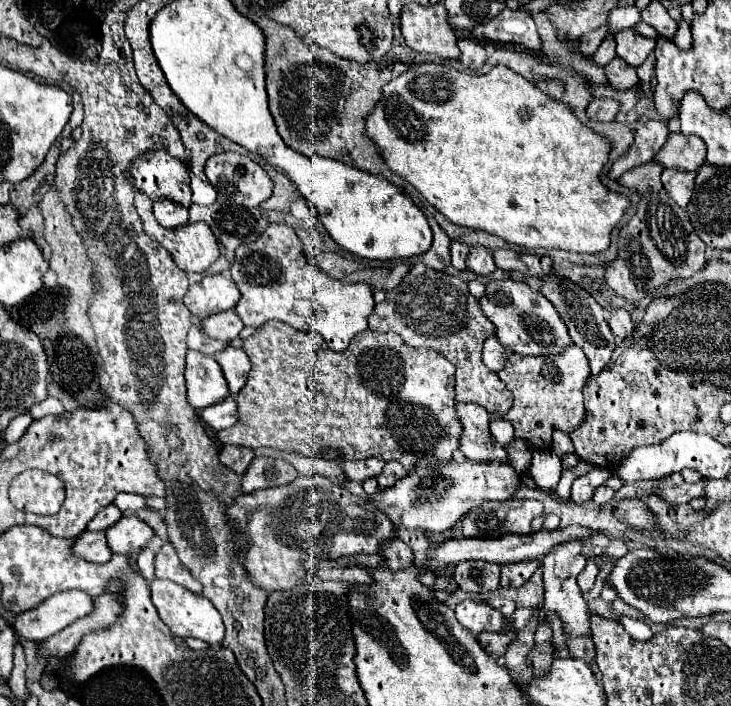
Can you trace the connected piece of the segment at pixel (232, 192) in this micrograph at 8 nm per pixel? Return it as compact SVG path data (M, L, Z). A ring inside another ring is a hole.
M218 153L214 157L208 159L206 163L206 177L212 183L212 187L218 193L218 201L222 203L236 203L236 205L244 205L244 207L256 207L260 205L264 199L268 199L272 195L272 179L268 177L268 173L250 157L240 155L240 153Z

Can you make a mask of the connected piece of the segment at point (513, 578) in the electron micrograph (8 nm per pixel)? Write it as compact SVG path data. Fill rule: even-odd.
M522 561L522 563L514 563L514 565L502 565L500 567L500 585L502 587L520 587L540 567L542 567L540 561Z

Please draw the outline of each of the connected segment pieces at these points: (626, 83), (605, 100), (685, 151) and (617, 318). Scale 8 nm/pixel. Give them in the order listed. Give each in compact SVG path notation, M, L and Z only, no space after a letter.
M614 57L604 69L606 69L608 83L614 89L628 89L628 87L634 87L638 83L636 69L632 65L628 65L622 57Z
M596 97L588 105L588 117L598 119L598 121L614 121L620 111L620 103L610 97Z
M672 133L654 161L680 171L698 171L706 163L706 143L694 135Z
M622 307L612 309L610 319L608 319L608 325L610 325L612 333L616 337L620 337L620 339L626 339L632 333L632 329L634 329L634 323L632 323L630 313L626 309L622 309Z

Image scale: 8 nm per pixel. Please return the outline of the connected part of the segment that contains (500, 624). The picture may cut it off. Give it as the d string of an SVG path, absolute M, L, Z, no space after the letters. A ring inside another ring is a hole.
M466 599L454 611L456 611L456 619L468 631L472 631L474 637L478 637L484 631L488 631L488 633L504 633L504 619L506 617L500 611L486 605L486 603Z

